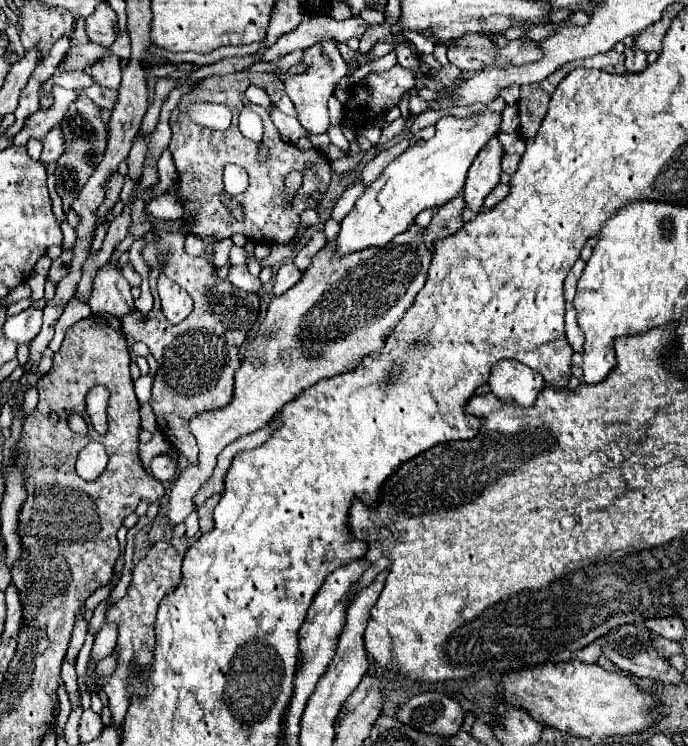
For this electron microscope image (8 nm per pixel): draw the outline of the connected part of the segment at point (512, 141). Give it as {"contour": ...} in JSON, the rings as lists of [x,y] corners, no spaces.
{"contour":[[[500,134],[500,142],[502,142],[502,146],[504,146],[504,150],[506,152],[524,152],[524,148],[526,148],[526,144],[524,144],[524,140],[518,136],[518,134]]]}

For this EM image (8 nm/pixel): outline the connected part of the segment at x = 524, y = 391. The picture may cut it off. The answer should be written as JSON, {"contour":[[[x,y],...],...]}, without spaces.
{"contour":[[[500,360],[492,366],[488,384],[492,394],[496,394],[500,400],[510,400],[528,408],[542,392],[544,378],[518,360]]]}

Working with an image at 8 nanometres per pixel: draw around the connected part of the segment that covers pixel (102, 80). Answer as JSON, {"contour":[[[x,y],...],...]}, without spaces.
{"contour":[[[102,58],[100,62],[96,62],[96,66],[92,66],[92,78],[96,84],[100,84],[104,88],[118,90],[120,78],[122,78],[120,60],[118,58]]]}

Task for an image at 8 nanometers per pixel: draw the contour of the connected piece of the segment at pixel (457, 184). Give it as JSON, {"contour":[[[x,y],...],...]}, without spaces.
{"contour":[[[482,112],[468,120],[444,116],[436,124],[434,138],[412,144],[404,154],[392,160],[378,180],[366,186],[364,194],[356,200],[352,212],[340,222],[336,240],[336,254],[346,256],[372,246],[386,246],[396,234],[408,230],[414,218],[428,208],[442,206],[454,200],[466,182],[466,172],[476,154],[486,146],[492,134],[500,132],[500,114]]]}

